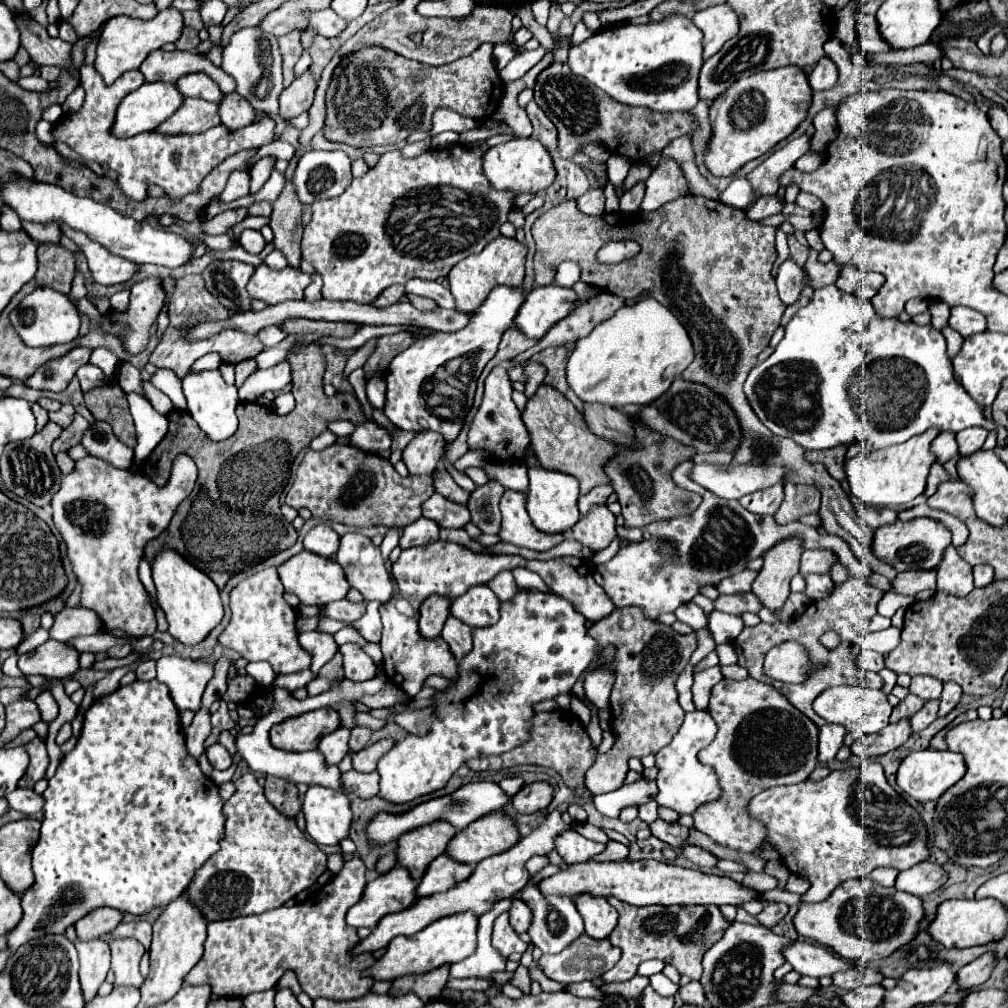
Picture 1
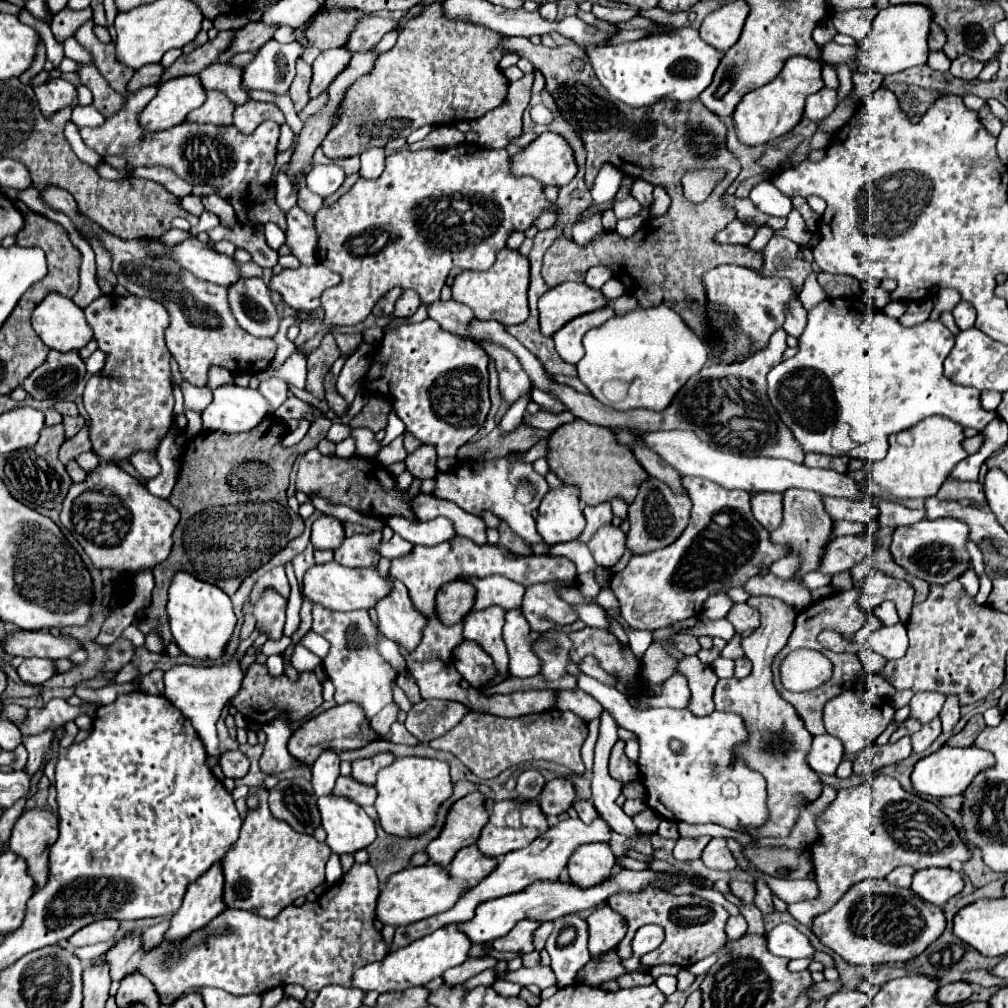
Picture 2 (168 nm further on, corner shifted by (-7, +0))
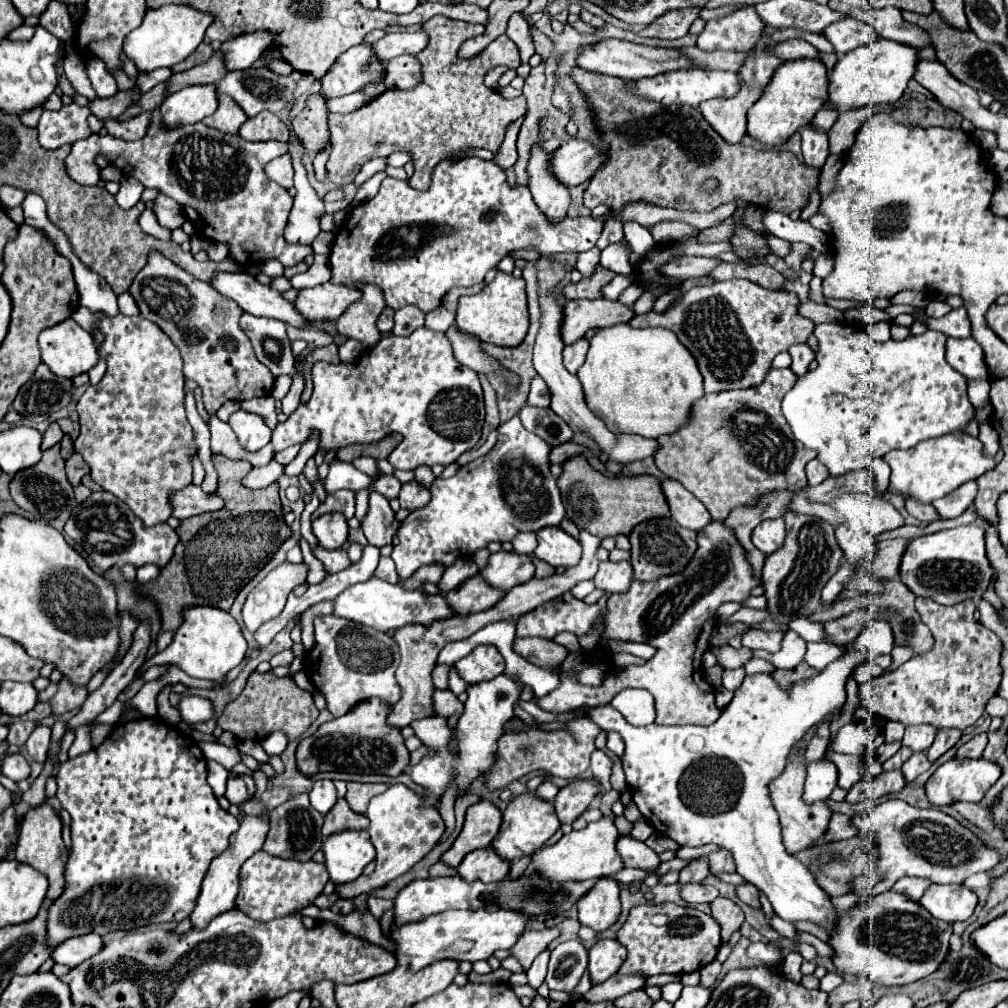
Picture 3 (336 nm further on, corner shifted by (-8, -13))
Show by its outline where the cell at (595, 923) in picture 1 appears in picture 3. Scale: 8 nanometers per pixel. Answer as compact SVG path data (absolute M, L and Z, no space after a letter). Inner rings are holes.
M618 939L596 941L590 947L590 963L588 963L592 983L602 983L614 973L618 973L624 959L626 959L626 947Z

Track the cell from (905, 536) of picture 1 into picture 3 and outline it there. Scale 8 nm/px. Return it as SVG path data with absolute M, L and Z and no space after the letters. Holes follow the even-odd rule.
M976 523L912 539L900 561L900 581L912 589L914 595L934 599L942 605L956 605L964 599L978 601L986 591L992 573L984 549L984 529Z

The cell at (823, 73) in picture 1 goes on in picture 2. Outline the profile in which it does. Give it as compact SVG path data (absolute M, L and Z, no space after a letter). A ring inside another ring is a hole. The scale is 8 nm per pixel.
M825 86L807 98L803 116L819 126L835 110L835 106L837 106L837 92Z

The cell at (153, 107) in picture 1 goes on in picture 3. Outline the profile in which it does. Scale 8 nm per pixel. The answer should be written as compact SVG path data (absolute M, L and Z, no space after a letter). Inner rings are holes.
M190 85L164 99L160 105L162 125L166 129L198 123L218 107L216 85Z

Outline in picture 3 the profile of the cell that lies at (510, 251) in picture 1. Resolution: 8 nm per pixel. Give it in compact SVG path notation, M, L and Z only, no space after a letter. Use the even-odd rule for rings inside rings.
M504 271L496 273L496 279L486 285L478 295L460 297L456 311L456 325L462 331L474 333L484 343L496 343L516 347L528 333L528 309L526 309L526 283L522 277L512 277Z

